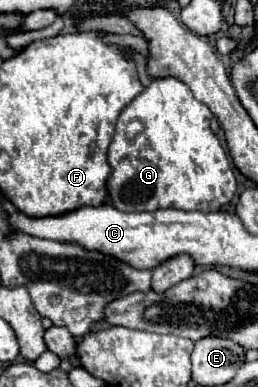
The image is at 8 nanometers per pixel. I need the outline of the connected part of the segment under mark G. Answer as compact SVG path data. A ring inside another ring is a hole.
M178 78L152 80L152 84L144 88L142 94L138 94L118 118L116 134L108 148L108 164L112 174L106 182L106 190L110 204L122 212L154 212L160 208L214 212L226 206L236 192L236 180L228 155L220 146L216 134L210 130L210 118L212 112L208 106L198 102L190 88ZM126 120L142 120L146 130L130 140L126 136Z

